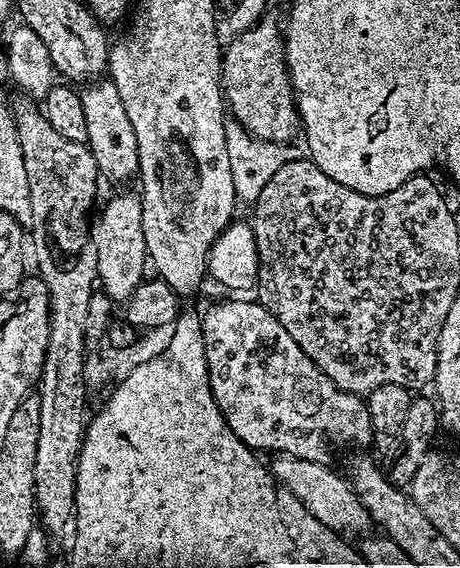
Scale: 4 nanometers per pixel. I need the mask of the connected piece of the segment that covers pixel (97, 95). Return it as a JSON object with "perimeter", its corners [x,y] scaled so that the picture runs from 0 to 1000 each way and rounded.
{"perimeter":[[[224,136],[213,143],[191,144],[183,153],[189,155],[178,155],[172,169],[176,185],[185,190],[185,213],[193,218],[187,254],[211,283],[217,310],[241,322],[291,317],[302,305],[298,234],[289,234],[289,220],[280,213],[280,199],[272,199],[263,164],[254,164],[254,150],[246,150],[239,137]]]}

